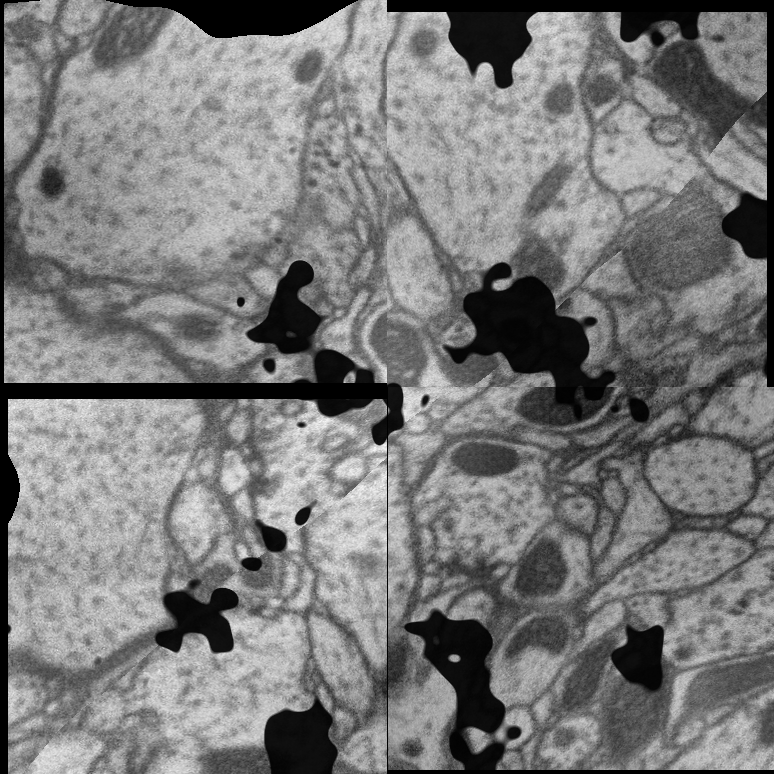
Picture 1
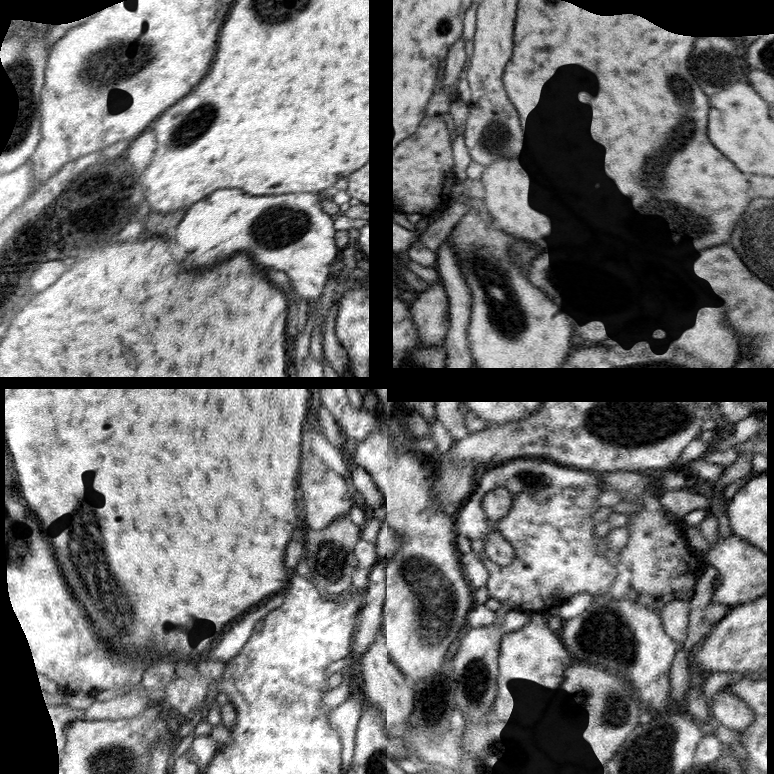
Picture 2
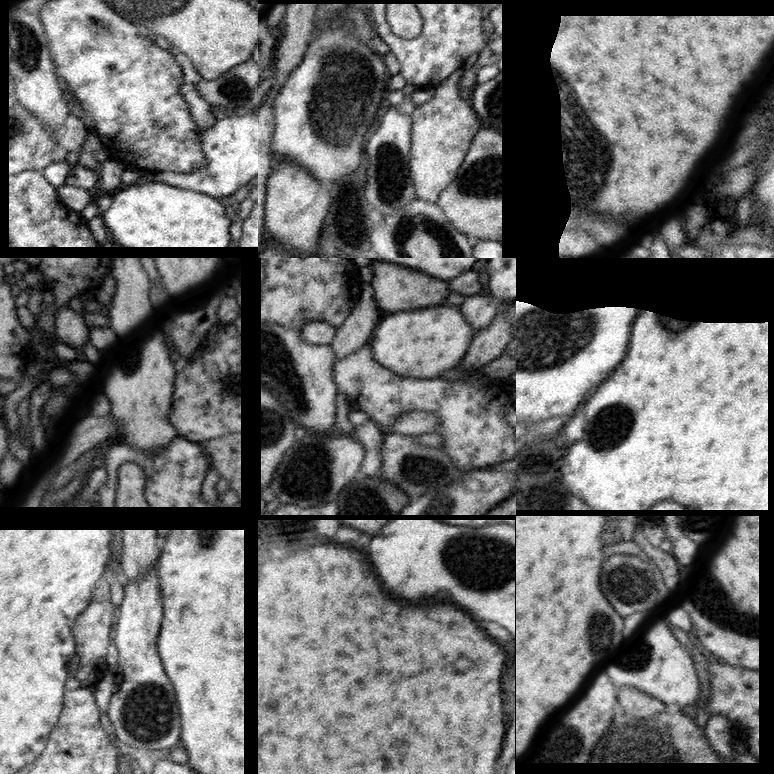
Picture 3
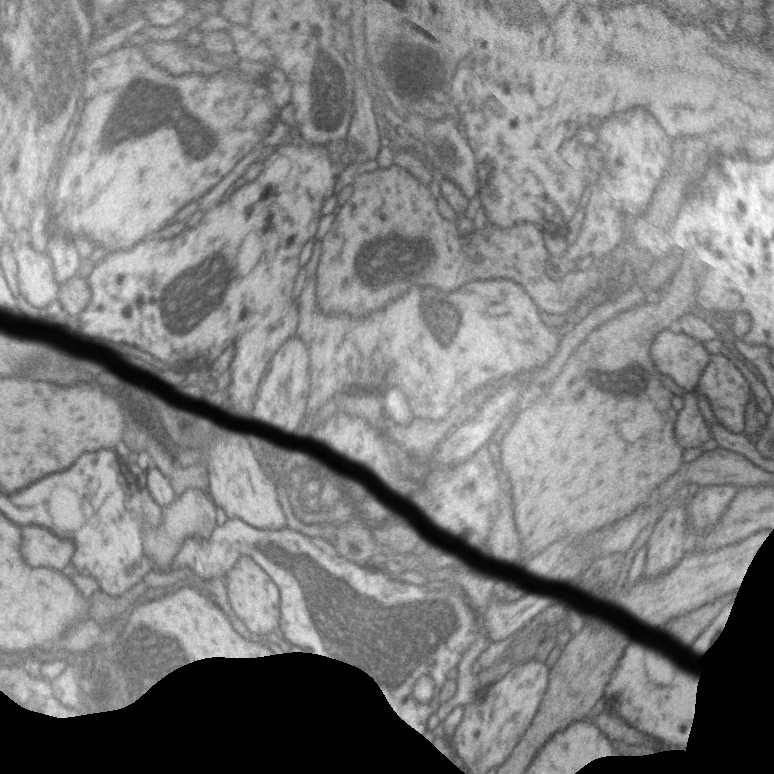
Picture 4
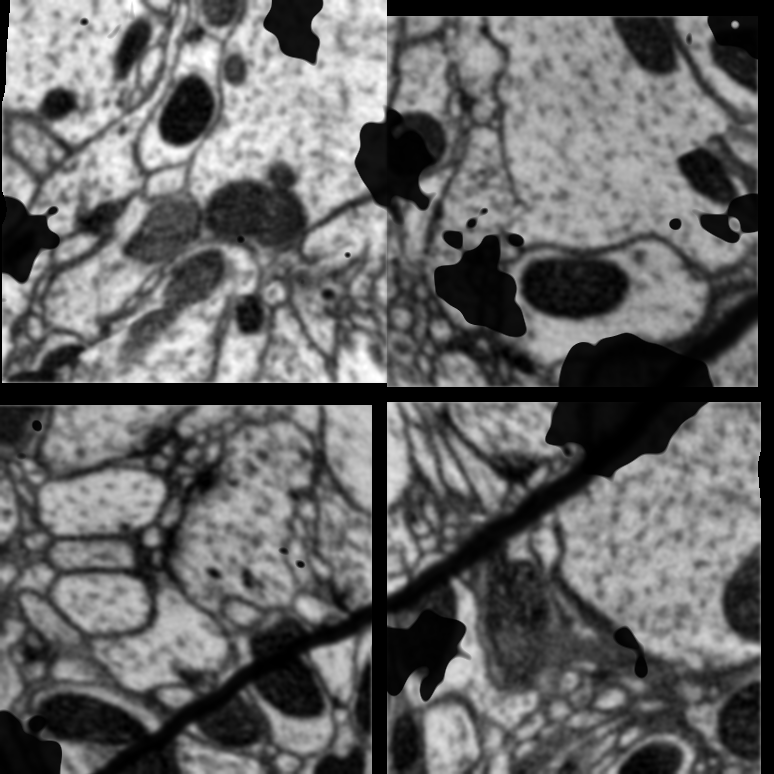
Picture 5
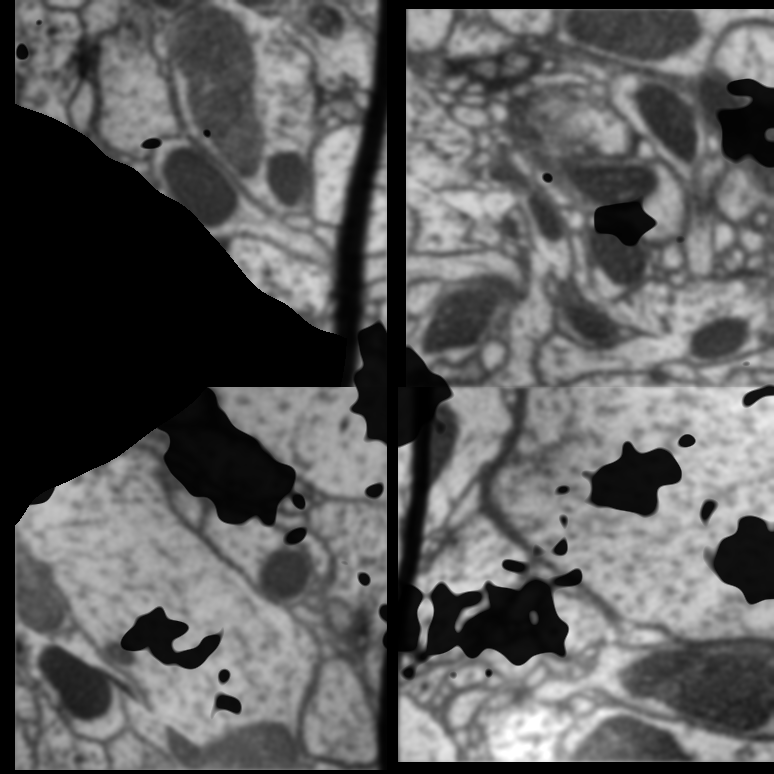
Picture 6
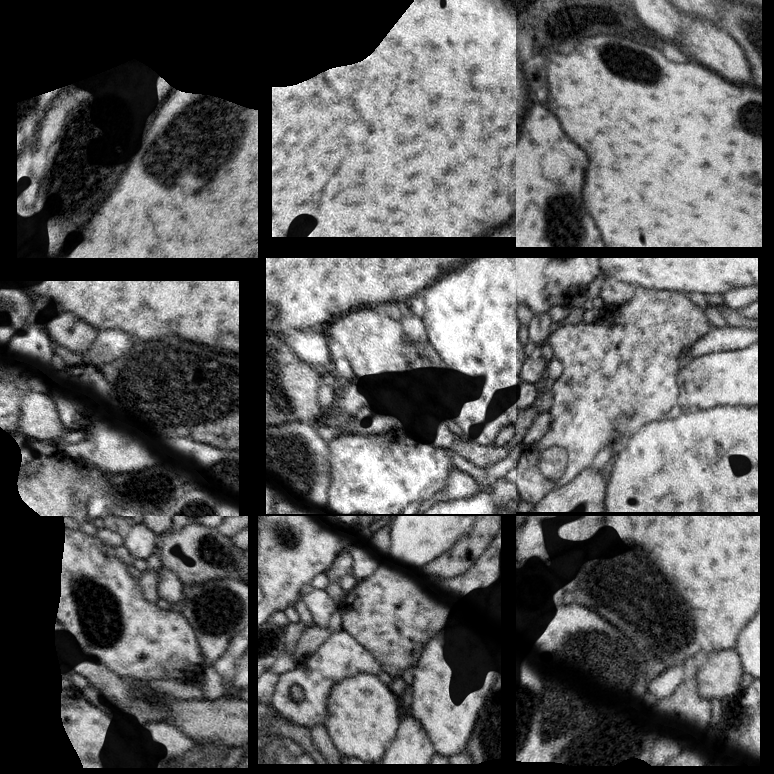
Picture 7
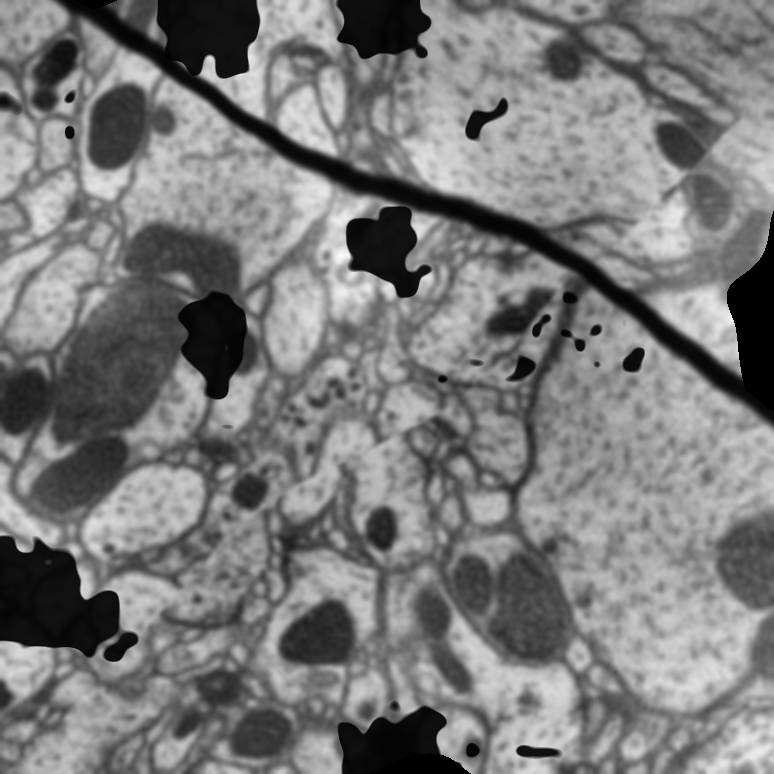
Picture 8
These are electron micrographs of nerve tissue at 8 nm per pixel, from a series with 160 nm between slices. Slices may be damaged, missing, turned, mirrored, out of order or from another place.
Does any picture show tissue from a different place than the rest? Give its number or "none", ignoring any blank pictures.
4

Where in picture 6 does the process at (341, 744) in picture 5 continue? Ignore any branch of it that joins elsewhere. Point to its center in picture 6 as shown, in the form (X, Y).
(698, 248)

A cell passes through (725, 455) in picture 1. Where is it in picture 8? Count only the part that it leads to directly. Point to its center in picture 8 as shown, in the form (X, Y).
(154, 506)

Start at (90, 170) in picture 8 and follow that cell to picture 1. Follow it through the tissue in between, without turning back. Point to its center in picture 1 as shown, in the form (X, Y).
(625, 159)

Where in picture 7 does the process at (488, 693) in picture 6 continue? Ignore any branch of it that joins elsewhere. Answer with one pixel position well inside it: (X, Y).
(459, 486)

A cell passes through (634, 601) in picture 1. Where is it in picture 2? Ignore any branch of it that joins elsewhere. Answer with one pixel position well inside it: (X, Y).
(734, 714)

